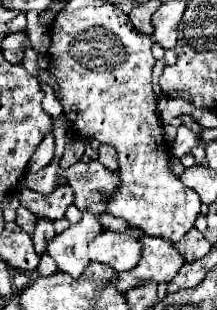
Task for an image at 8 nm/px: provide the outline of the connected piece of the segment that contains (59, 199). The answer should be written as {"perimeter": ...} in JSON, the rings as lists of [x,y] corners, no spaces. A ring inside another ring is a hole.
{"perimeter":[[[66,184],[58,186],[52,194],[38,194],[32,190],[22,190],[18,200],[24,208],[28,208],[38,218],[44,216],[50,220],[58,220],[66,214],[68,204],[74,202],[74,190]]]}

